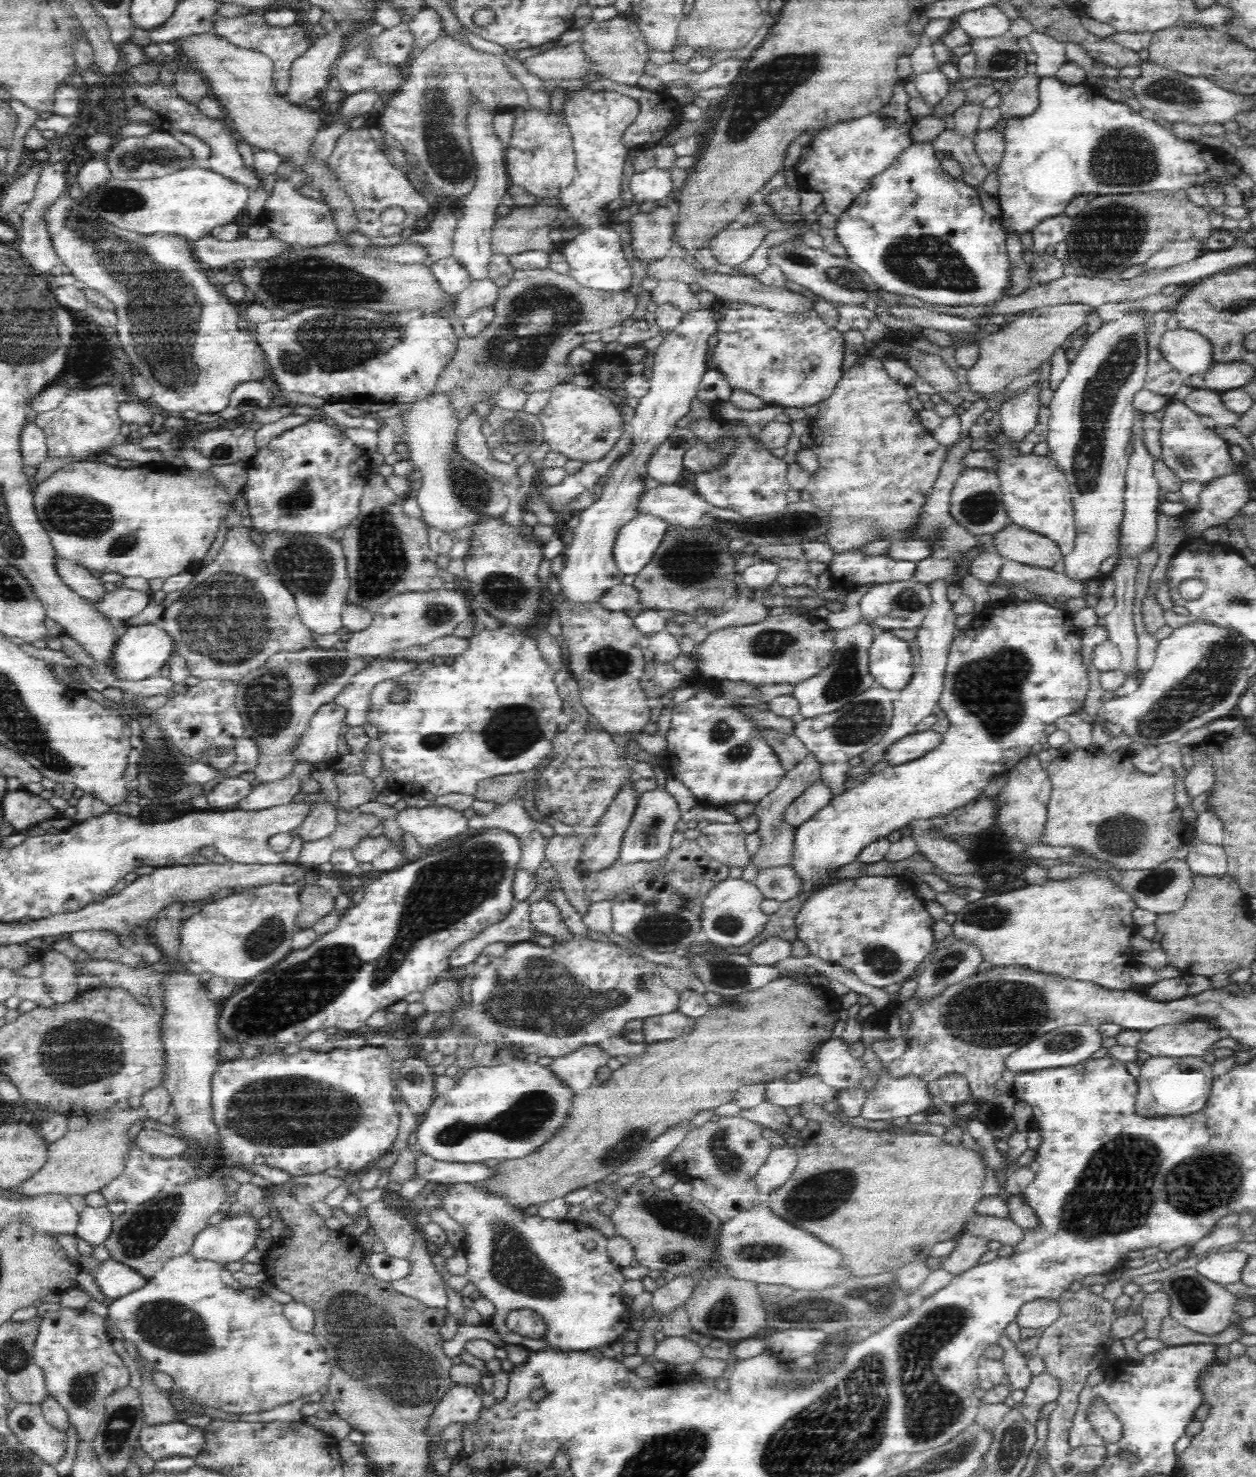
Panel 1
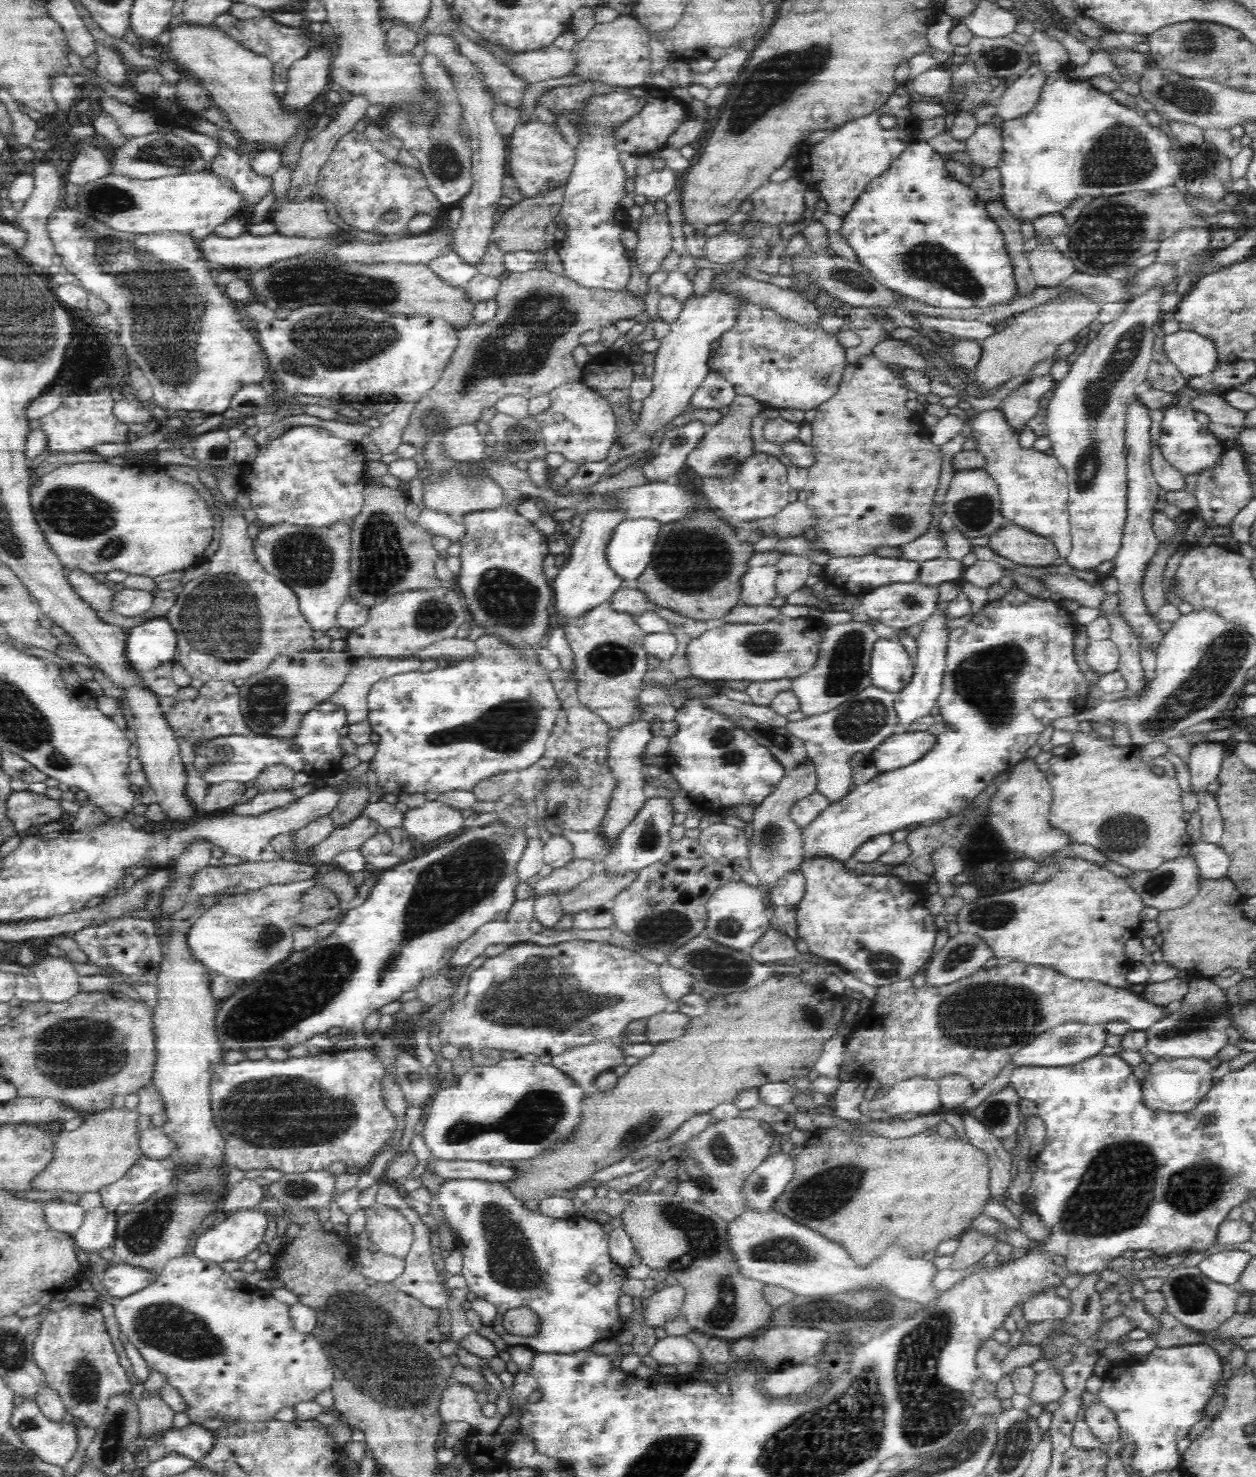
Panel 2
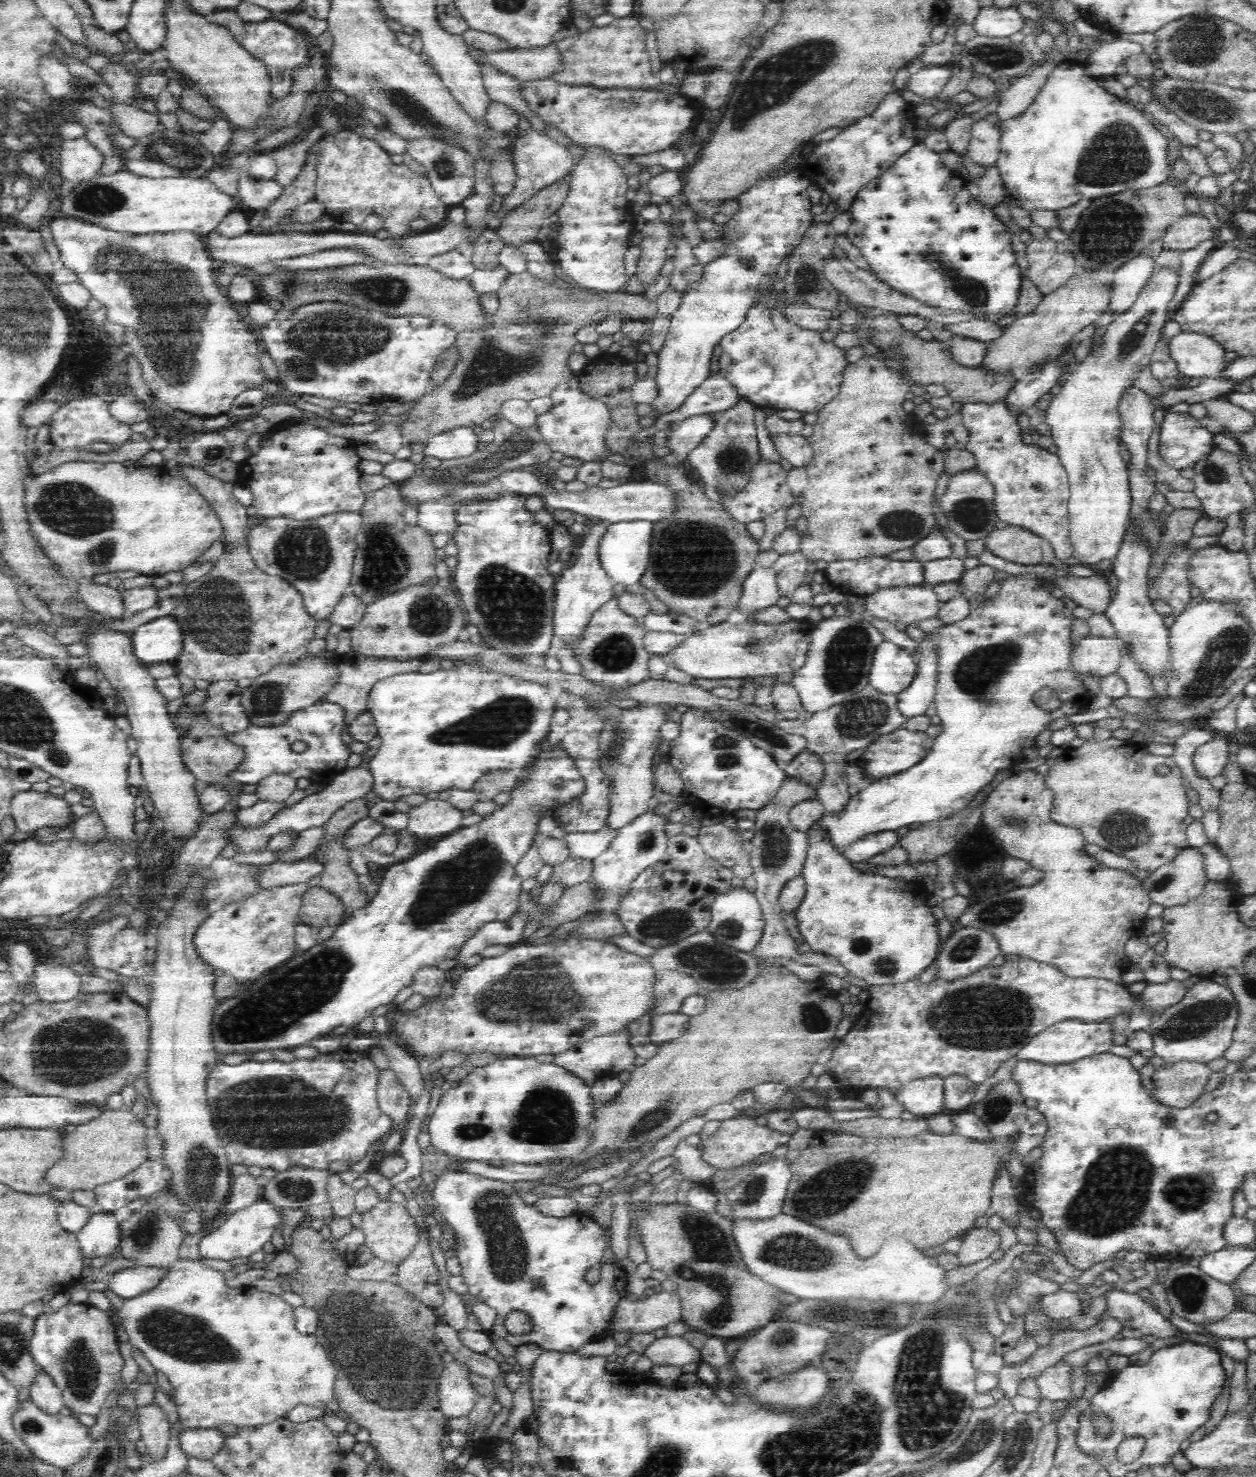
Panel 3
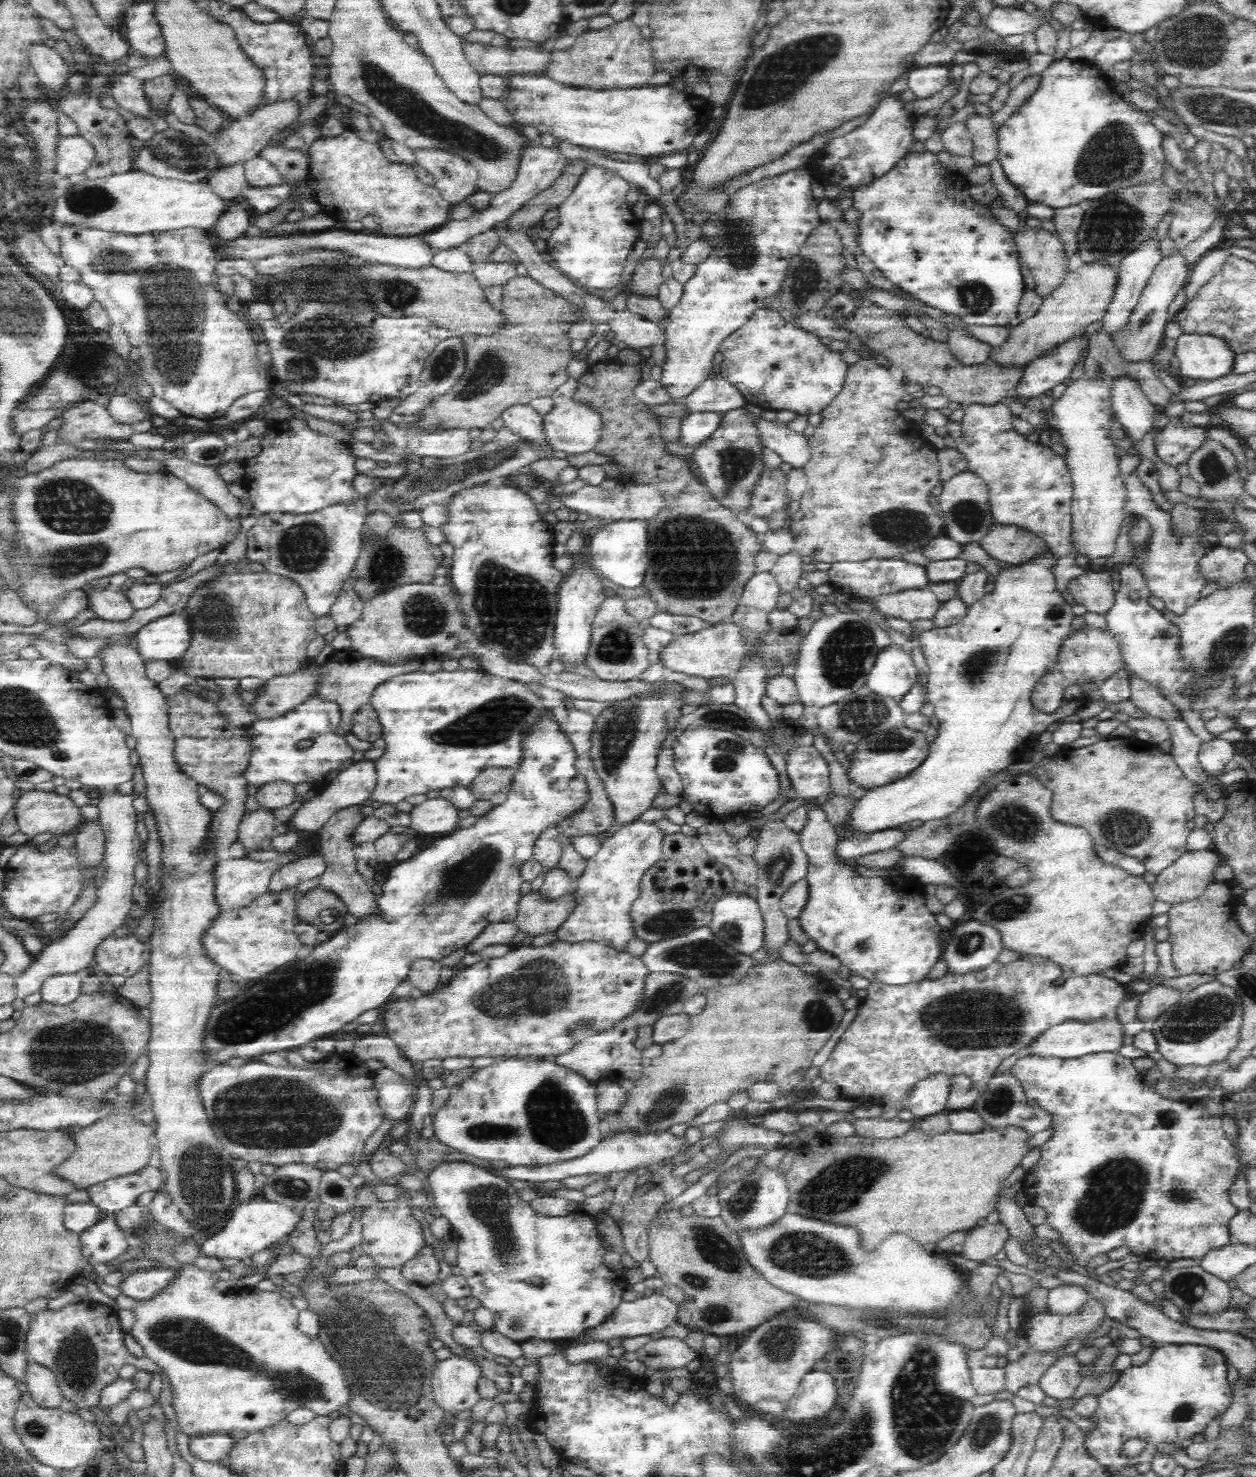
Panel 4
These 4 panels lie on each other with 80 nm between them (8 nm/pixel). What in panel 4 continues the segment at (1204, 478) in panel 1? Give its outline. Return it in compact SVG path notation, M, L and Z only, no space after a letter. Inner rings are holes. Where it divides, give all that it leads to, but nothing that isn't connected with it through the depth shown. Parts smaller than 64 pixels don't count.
M1179 416L1169 418L1154 441L1156 456L1166 464L1180 466L1188 463L1192 454L1206 442L1209 426L1184 422Z

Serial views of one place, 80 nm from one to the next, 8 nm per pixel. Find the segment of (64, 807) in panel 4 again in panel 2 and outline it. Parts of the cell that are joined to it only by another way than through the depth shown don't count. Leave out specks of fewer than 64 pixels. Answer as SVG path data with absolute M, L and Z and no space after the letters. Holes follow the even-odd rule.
M12 791L6 799L6 815L14 824L17 834L24 833L32 826L59 822L64 812L60 803L50 799L45 793Z

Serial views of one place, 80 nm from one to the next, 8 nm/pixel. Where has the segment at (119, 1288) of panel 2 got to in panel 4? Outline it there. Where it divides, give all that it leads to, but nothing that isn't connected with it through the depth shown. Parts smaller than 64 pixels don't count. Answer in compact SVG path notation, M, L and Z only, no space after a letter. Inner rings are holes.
M153 1267L150 1269L138 1269L127 1274L117 1286L120 1292L134 1300L146 1300L154 1296L164 1288L175 1275L175 1269L170 1267Z

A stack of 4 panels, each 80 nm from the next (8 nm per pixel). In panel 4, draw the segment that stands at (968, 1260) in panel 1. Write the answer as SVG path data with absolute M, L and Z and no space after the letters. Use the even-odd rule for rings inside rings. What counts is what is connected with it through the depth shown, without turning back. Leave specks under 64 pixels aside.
M1000 1222L975 1227L968 1232L962 1252L959 1254L964 1260L986 1261L1004 1249L1009 1236L1008 1229Z

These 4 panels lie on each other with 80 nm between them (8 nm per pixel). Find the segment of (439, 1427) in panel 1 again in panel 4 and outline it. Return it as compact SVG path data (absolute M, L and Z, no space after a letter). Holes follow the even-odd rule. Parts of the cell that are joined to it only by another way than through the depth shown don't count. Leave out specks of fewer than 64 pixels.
M452 1355L448 1359L437 1360L432 1374L434 1400L446 1414L470 1410L481 1399L477 1391L480 1377L476 1363L467 1358Z

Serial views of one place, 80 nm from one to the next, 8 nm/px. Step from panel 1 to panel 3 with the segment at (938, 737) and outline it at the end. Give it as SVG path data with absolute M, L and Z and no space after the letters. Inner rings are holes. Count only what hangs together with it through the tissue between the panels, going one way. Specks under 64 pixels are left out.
M907 729L898 730L878 736L868 749L864 749L861 760L857 763L860 770L867 776L869 781L880 777L890 776L892 773L903 771L923 760L932 749L933 739L924 732L912 732Z

